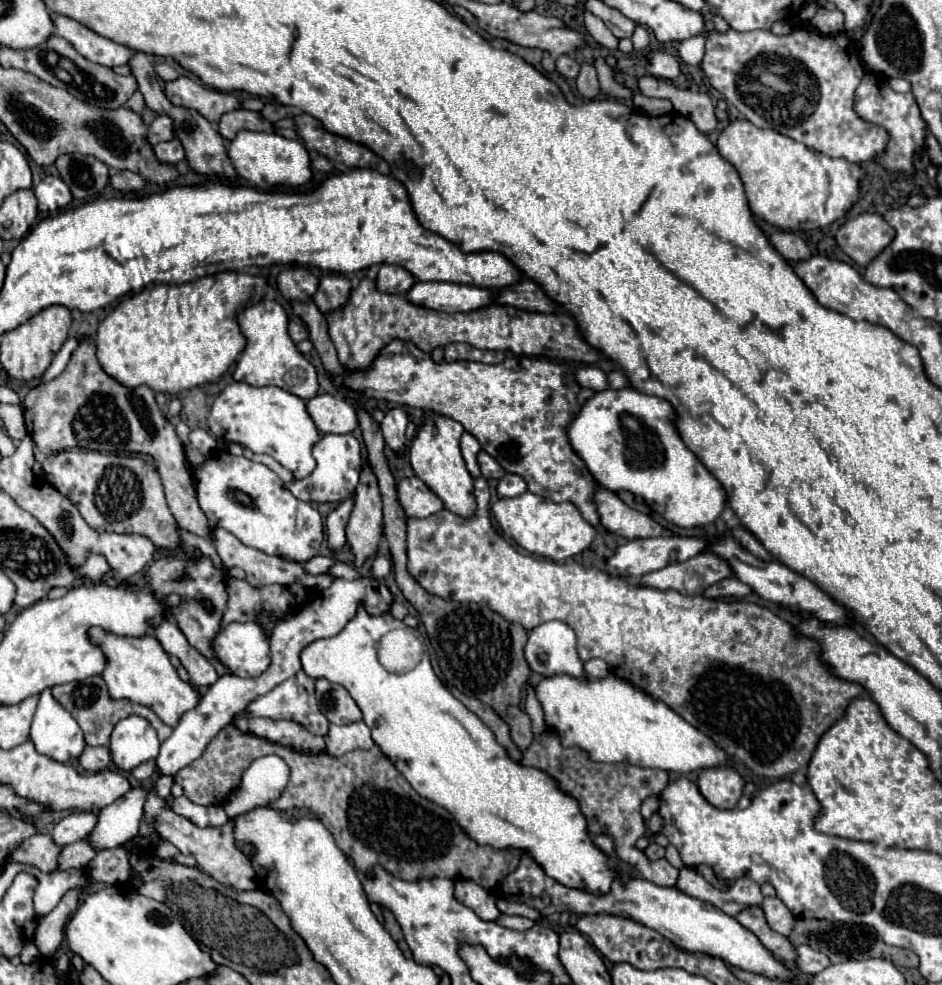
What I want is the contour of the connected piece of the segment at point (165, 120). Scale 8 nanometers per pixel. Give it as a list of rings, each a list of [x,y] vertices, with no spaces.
[[[161,115],[149,125],[149,143],[151,145],[157,145],[161,141],[171,141],[173,137],[175,137],[175,129],[173,129],[171,117]]]

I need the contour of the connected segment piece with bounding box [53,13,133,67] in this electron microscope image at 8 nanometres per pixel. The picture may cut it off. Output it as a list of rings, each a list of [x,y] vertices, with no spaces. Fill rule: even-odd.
[[[53,13],[53,23],[55,23],[55,35],[67,39],[85,59],[93,63],[105,67],[117,67],[117,65],[127,65],[133,55],[125,45],[119,45],[111,39],[93,33],[75,19]]]

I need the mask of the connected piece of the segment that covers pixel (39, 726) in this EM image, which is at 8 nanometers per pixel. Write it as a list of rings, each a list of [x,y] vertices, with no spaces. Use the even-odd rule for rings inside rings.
[[[45,689],[39,697],[31,725],[31,741],[41,755],[61,763],[79,759],[87,745],[81,727],[71,713],[53,699],[51,689]]]

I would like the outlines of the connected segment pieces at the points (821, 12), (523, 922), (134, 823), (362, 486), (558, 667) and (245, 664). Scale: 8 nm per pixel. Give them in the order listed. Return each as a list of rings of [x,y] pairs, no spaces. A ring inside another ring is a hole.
[[[819,7],[811,19],[811,25],[823,35],[839,35],[843,31],[843,13],[837,9],[827,11],[825,7]]]
[[[503,915],[497,919],[499,925],[507,927],[507,929],[515,929],[515,931],[527,931],[535,925],[535,921],[527,919],[527,917],[509,917],[509,915]]]
[[[141,785],[133,787],[129,793],[119,797],[115,803],[107,805],[99,813],[99,823],[95,825],[89,841],[95,845],[97,851],[101,849],[115,849],[121,847],[125,841],[133,839],[139,831],[139,823],[145,815],[143,805],[149,793],[155,791],[155,785]]]
[[[365,467],[357,485],[355,507],[347,523],[347,543],[355,555],[355,567],[361,567],[375,555],[383,537],[383,513],[377,477]]]
[[[547,621],[531,629],[525,645],[525,659],[541,677],[553,677],[553,675],[569,675],[577,679],[587,679],[587,673],[583,669],[583,661],[577,655],[577,637],[575,631],[563,623],[563,621]],[[547,653],[549,661],[539,663],[537,655]]]
[[[253,621],[227,625],[213,645],[219,661],[237,677],[259,677],[271,663],[269,641]]]

